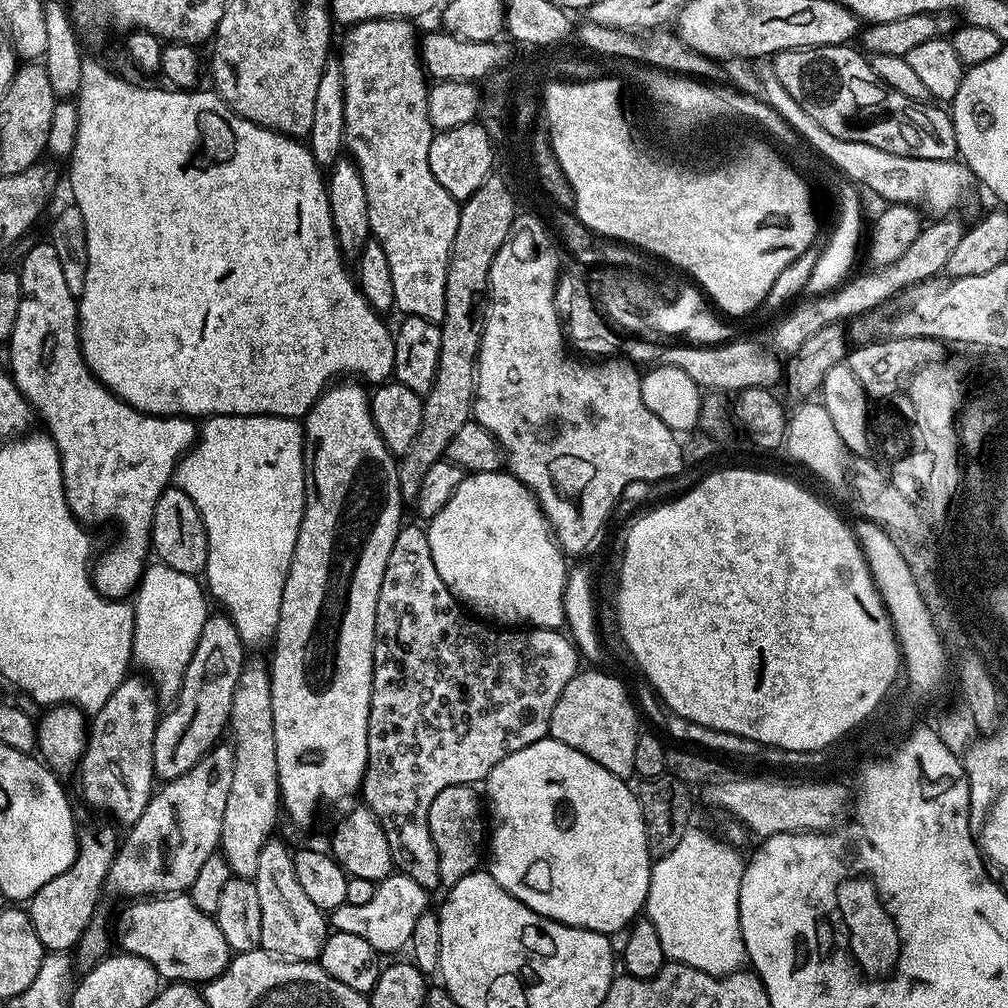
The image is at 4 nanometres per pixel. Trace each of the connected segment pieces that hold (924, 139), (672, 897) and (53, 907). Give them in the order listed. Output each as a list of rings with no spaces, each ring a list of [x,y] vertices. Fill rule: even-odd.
[[[848,44],[778,52],[770,60],[771,75],[779,84],[786,86],[786,94],[790,94],[790,98],[794,98],[794,102],[798,102],[798,106],[802,106],[806,114],[810,114],[823,128],[830,130],[830,134],[838,138],[866,142],[870,146],[890,150],[890,154],[902,154],[910,158],[957,159],[951,115],[945,109],[943,112],[940,109],[943,107],[935,103],[923,104],[921,101],[911,100],[906,98],[906,94],[886,86],[886,82],[882,82],[878,74],[874,74],[871,63],[857,52]],[[843,88],[857,104],[857,108],[852,112],[856,124],[843,124],[842,121],[836,120],[831,106],[827,104],[832,92],[840,92]]]
[[[689,827],[670,854],[652,866],[646,919],[658,930],[665,957],[673,964],[694,966],[711,976],[729,976],[746,964],[740,933],[738,894],[745,861],[731,843]]]
[[[92,824],[79,831],[77,837],[76,860],[70,869],[58,874],[50,882],[46,882],[36,895],[28,901],[27,914],[34,923],[39,941],[44,948],[54,954],[71,951],[85,930],[95,919],[94,912],[105,889],[108,872],[120,845],[117,829],[104,824]]]

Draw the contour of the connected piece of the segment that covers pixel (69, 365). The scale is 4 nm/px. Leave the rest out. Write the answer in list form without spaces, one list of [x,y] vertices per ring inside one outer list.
[[[52,243],[34,245],[18,265],[18,271],[22,282],[22,302],[18,306],[18,318],[10,341],[10,375],[18,390],[28,399],[33,413],[44,419],[47,435],[56,444],[66,502],[77,520],[85,526],[116,524],[120,531],[120,537],[113,542],[112,548],[106,549],[100,561],[98,556],[91,565],[90,575],[99,596],[105,600],[124,600],[135,593],[149,559],[147,556],[150,556],[154,506],[158,506],[158,498],[173,483],[176,465],[196,443],[198,424],[186,416],[151,416],[140,412],[118,399],[89,370],[80,349],[78,300],[66,287],[66,277],[62,275],[62,265],[58,263],[58,253]]]

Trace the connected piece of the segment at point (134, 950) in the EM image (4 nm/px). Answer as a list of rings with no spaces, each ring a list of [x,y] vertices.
[[[191,895],[140,898],[120,916],[120,944],[125,953],[144,958],[164,982],[207,982],[228,968],[234,953],[209,913],[194,906]]]

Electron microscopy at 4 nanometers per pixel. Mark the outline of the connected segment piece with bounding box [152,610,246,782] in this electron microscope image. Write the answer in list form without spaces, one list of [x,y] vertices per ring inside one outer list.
[[[220,610],[209,614],[206,622],[202,622],[202,634],[198,634],[198,646],[194,646],[182,686],[176,699],[171,701],[169,708],[172,709],[161,715],[156,726],[152,761],[157,781],[167,782],[182,777],[217,745],[223,732],[225,735],[234,686],[238,684],[238,674],[246,663],[244,652],[246,645],[234,622],[230,622],[230,618]]]

